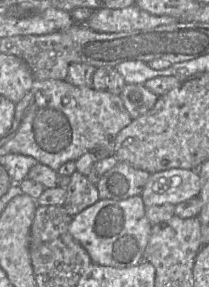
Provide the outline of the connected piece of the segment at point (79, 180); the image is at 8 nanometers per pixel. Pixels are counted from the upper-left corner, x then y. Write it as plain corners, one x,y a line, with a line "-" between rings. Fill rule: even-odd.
78,171
70,176
70,183
66,188
65,210
72,217
100,200
98,191
88,178

